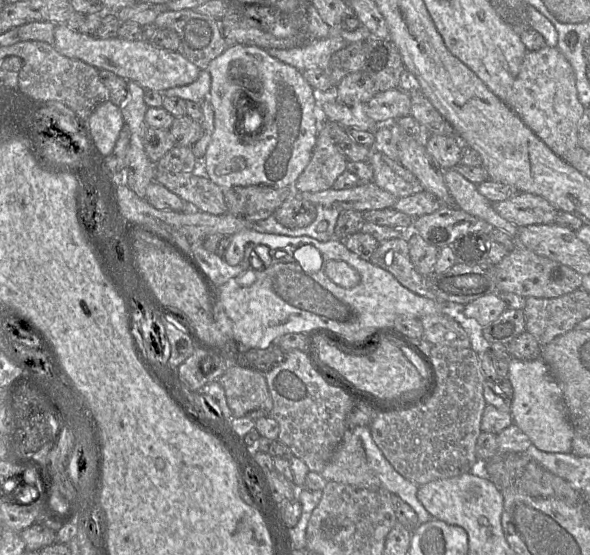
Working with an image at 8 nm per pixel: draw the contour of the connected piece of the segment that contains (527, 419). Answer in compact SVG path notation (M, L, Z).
M511 357L508 379L513 387L510 412L513 422L529 437L531 445L546 453L571 453L574 431L567 417L562 389L547 363L541 357L529 361Z

